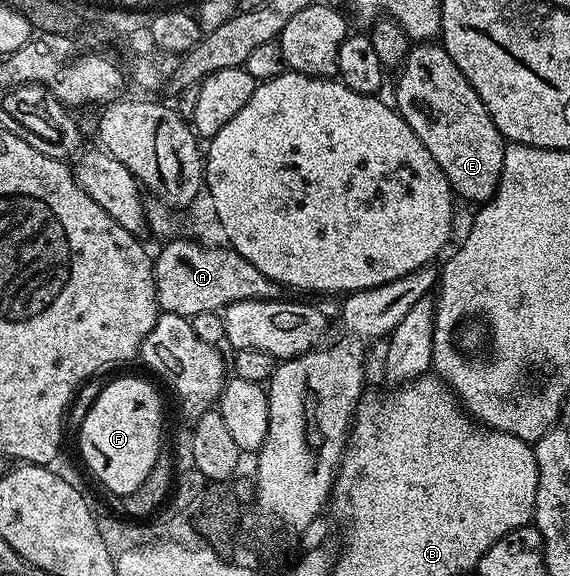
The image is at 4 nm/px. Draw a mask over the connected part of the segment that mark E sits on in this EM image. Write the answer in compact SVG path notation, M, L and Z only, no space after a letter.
M416 43L409 48L404 62L398 69L400 78L396 81L395 108L406 119L406 123L422 139L422 147L434 155L434 163L442 167L442 175L450 183L453 194L457 198L465 197L468 201L483 203L496 194L496 188L502 175L502 159L504 158L505 139L496 130L494 119L490 119L490 111L486 111L486 103L478 99L478 91L470 87L466 75L458 71L458 63L450 59L450 55L440 43Z

